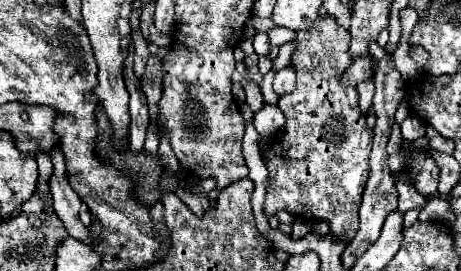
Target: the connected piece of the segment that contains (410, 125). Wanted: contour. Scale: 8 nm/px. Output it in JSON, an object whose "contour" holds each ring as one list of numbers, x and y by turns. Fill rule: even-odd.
{"contour":[[407,114,407,118,401,122,401,134,405,140,417,140,425,134,425,124,415,114]]}

